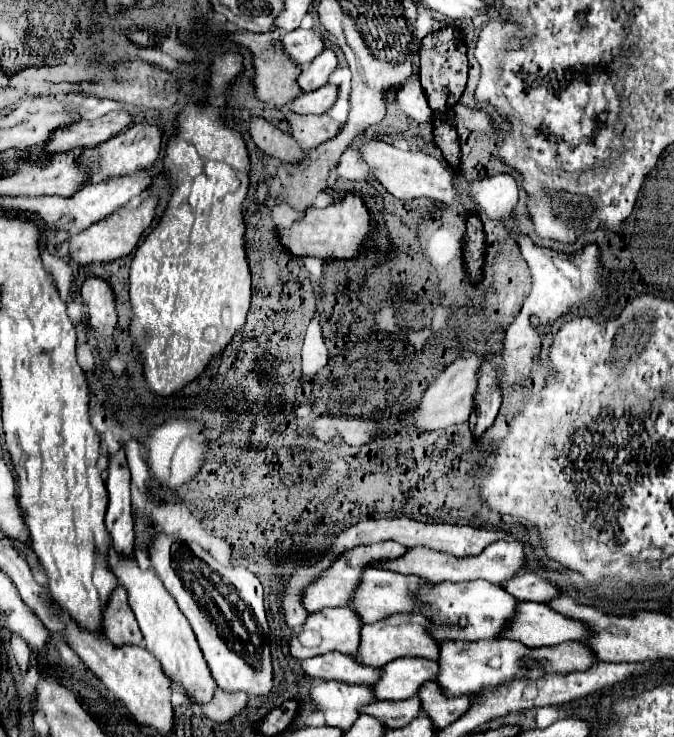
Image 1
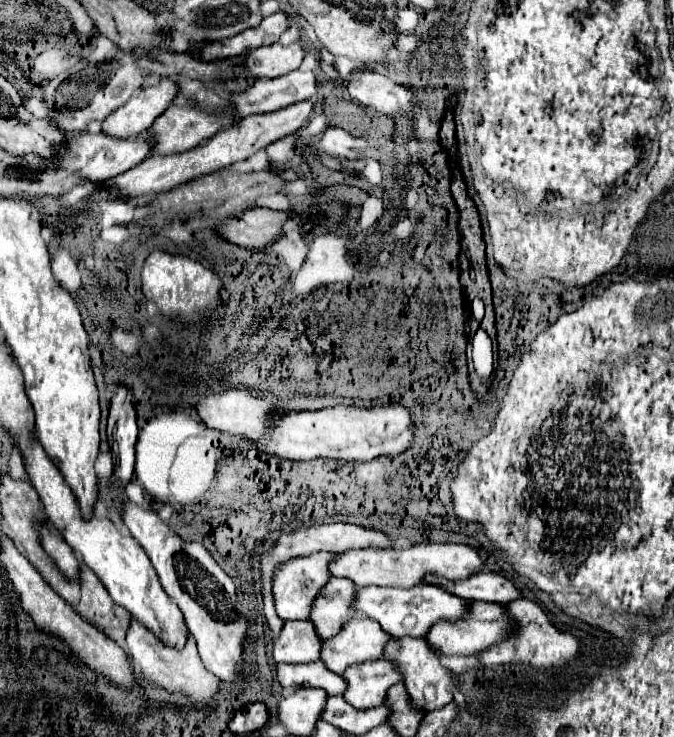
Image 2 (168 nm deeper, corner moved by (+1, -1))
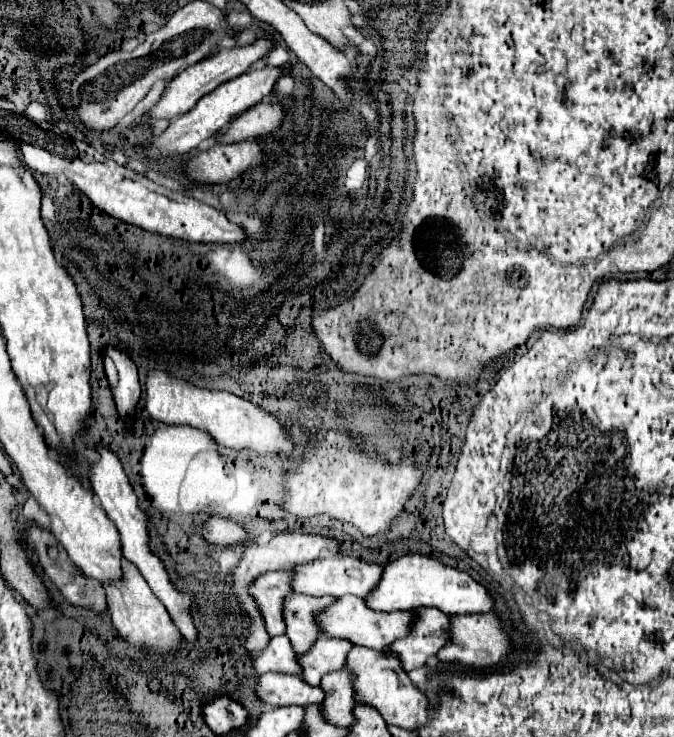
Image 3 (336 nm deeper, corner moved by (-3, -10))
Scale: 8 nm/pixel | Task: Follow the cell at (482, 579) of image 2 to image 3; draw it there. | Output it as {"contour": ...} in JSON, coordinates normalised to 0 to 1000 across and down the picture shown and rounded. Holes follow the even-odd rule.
{"contour":[[[602,752],[579,763],[579,768],[573,768],[561,798],[549,811],[543,811],[543,820],[555,828],[573,828],[573,830],[644,822],[665,833],[709,833],[709,830],[727,830],[733,825],[733,809],[724,803],[721,795],[715,795],[685,773],[659,768],[656,763],[626,752]]]}

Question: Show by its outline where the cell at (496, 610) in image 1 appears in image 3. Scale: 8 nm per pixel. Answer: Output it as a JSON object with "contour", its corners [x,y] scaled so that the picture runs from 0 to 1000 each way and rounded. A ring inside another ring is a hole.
{"contour":[[[507,809],[496,822],[484,825],[481,830],[472,833],[475,855],[481,863],[496,863],[496,866],[513,866],[528,877],[546,877],[558,882],[570,882],[579,877],[579,871],[599,866],[608,858],[608,849],[620,841],[617,828],[593,828],[593,830],[561,830],[549,828],[543,817],[531,809]]]}

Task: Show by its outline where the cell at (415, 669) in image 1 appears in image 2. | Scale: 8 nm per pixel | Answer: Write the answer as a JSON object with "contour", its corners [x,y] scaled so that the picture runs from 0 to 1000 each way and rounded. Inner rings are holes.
{"contour":[[[567,894],[519,902],[507,913],[507,919],[513,924],[513,938],[507,940],[507,946],[525,962],[549,962],[567,957],[573,935],[593,924],[591,910]]]}

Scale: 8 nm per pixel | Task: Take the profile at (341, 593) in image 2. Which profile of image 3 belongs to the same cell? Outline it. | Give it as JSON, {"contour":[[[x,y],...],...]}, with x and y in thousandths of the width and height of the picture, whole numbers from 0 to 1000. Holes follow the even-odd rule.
{"contour":[[[433,806],[421,817],[421,841],[424,841],[424,863],[433,868],[433,877],[442,887],[451,887],[466,877],[466,871],[478,863],[472,855],[472,844],[466,844],[466,833],[478,828],[478,822],[493,822],[499,811],[478,809],[466,811],[457,806]]]}

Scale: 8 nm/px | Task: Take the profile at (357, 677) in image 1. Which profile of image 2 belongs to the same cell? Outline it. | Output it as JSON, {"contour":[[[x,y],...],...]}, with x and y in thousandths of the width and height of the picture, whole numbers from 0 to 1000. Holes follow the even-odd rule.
{"contour":[[[466,897],[466,900],[454,900],[454,902],[409,902],[409,921],[412,927],[427,935],[427,932],[475,932],[481,935],[487,943],[504,943],[510,929],[507,929],[507,919],[499,913],[490,913],[478,897]]]}

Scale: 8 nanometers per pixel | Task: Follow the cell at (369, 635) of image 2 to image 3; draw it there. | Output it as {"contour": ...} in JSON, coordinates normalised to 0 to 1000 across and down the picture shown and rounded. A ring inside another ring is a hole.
{"contour":[[[472,866],[460,885],[442,887],[442,896],[451,906],[448,920],[457,928],[472,931],[478,917],[513,904],[513,885],[519,885],[522,879],[525,877],[519,877],[519,871],[513,871],[510,866]]]}

